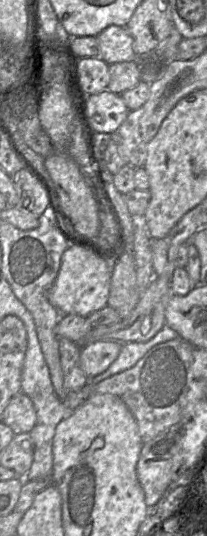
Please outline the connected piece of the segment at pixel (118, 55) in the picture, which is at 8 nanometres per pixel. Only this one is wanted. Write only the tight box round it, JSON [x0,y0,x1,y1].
[97,25,135,64]

